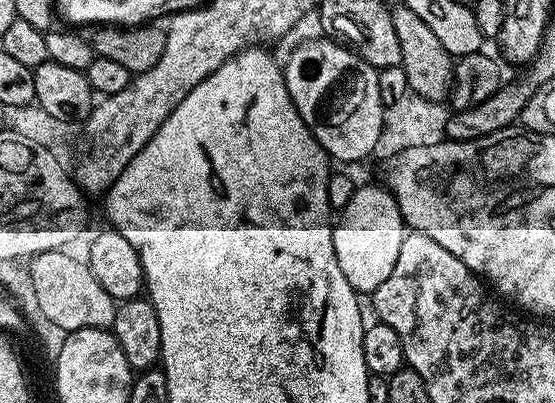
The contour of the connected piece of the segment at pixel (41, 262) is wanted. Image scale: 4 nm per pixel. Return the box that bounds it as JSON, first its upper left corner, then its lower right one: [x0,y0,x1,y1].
[29,250,117,332]

